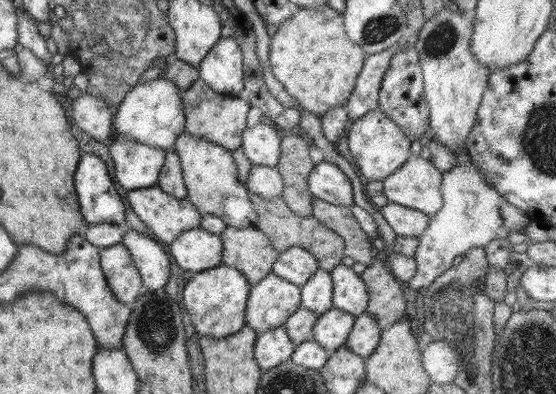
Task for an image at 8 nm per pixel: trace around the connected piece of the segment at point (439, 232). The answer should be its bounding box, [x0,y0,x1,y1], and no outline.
[404,158,531,301]

